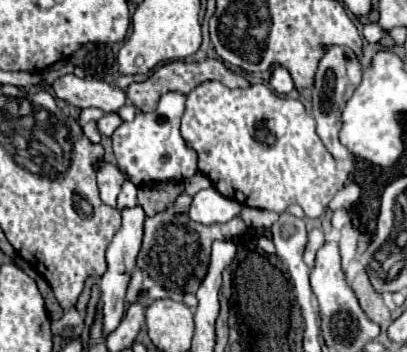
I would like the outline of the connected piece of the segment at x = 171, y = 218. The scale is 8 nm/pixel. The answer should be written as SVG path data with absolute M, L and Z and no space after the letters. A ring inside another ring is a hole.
M198 172L192 178L186 178L184 186L186 186L184 192L176 198L176 202L170 210L164 210L164 212L158 212L158 214L146 218L144 242L142 242L142 248L138 254L138 266L144 268L152 280L162 282L170 292L180 292L180 294L192 292L194 294L198 284L202 282L208 262L210 262L210 244L214 240L230 240L236 234L244 234L246 224L240 216L236 216L236 218L232 218L232 222L224 222L224 224L204 226L198 222L192 222L186 216L188 204L198 190L210 186L210 180ZM176 212L182 212L182 214L174 216Z

